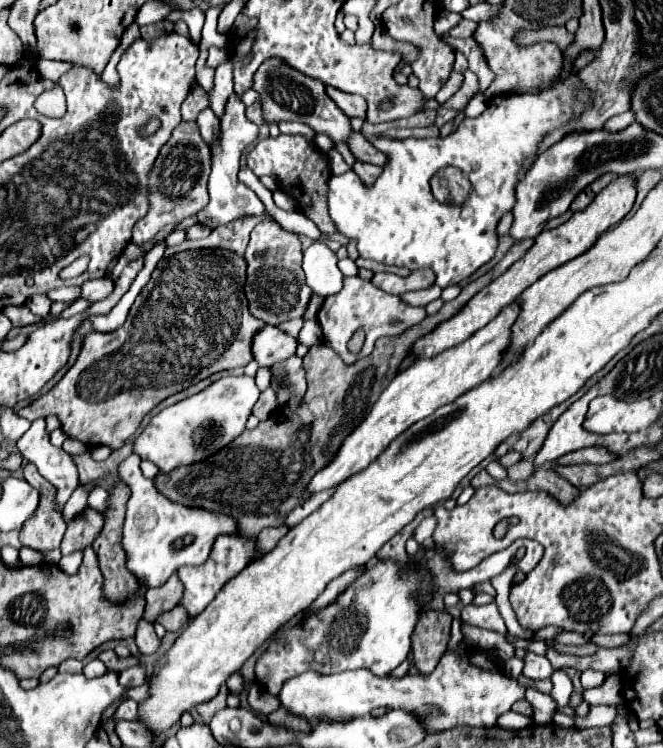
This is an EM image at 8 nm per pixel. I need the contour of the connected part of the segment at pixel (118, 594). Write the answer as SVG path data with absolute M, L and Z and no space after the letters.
M115 483L109 491L109 499L107 499L107 509L103 511L103 529L99 533L99 537L93 541L93 549L99 557L99 567L103 571L103 577L105 577L105 585L103 585L103 593L109 601L125 601L125 599L131 599L137 591L137 579L133 577L133 573L127 569L125 561L127 561L127 555L123 551L123 545L121 545L121 529L123 529L123 519L125 519L125 503L129 501L129 495L131 495L131 489L125 485L125 483Z

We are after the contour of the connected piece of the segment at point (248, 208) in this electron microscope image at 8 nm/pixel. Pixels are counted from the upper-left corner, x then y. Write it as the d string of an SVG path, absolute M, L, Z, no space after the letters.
M231 95L227 105L225 105L225 115L221 117L221 141L217 141L217 145L213 145L213 167L211 167L211 175L209 175L211 201L199 213L195 213L195 215L191 215L191 217L179 222L174 232L177 229L186 229L196 224L207 225L214 229L220 225L228 224L229 221L235 221L235 219L257 217L257 215L265 213L265 205L261 203L261 199L247 185L243 185L237 179L239 157L241 157L243 149L257 139L257 131L259 131L257 125L253 125L245 117L245 105L243 105L241 97Z

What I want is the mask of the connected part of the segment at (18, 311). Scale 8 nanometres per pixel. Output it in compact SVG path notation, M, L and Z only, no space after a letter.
M13 305L11 307L5 307L3 313L9 317L9 321L13 323L13 327L25 327L25 325L31 325L31 323L41 321L41 317L33 315L25 305L21 305L21 307L13 307Z

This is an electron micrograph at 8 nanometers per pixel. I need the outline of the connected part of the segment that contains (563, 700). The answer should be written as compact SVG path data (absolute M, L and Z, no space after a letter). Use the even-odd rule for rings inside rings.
M554 671L550 677L552 681L551 697L556 701L557 708L563 709L569 705L569 697L573 691L571 679L565 675L565 671ZM555 687L555 688L554 688Z

